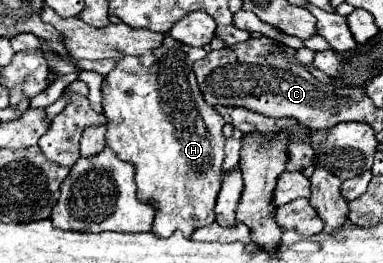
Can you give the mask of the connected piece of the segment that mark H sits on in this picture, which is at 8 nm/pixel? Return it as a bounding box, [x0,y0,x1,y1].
[102,34,226,238]

